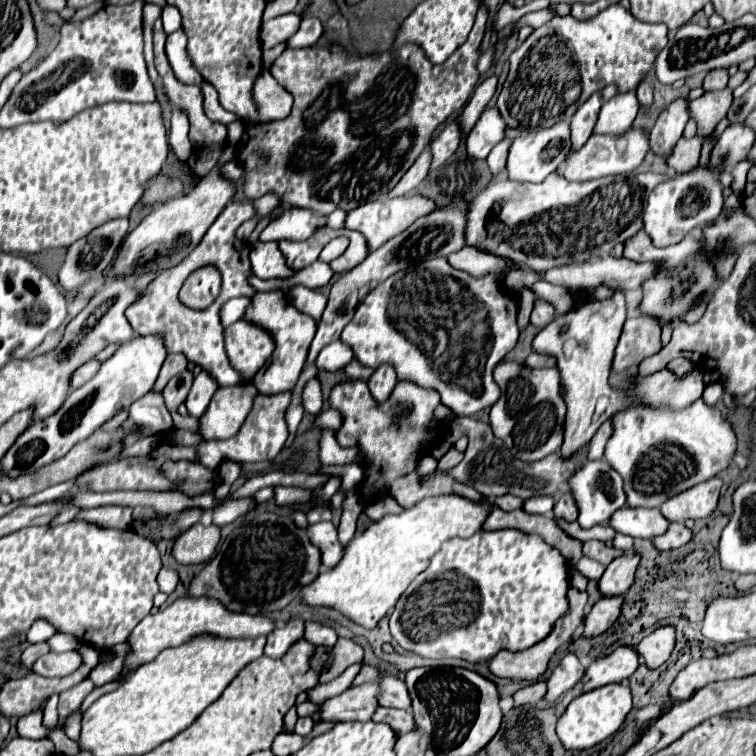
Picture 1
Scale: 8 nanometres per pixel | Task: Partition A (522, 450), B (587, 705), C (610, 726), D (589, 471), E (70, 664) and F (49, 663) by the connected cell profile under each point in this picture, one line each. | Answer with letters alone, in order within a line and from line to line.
A
B C
D
E F

